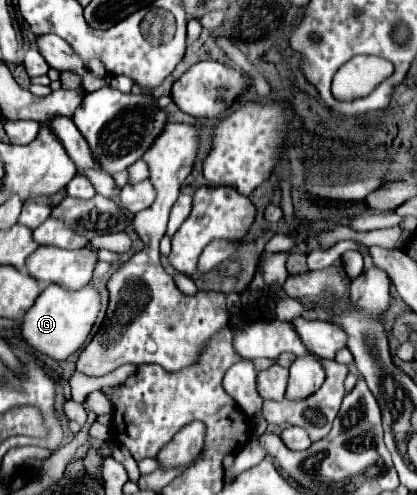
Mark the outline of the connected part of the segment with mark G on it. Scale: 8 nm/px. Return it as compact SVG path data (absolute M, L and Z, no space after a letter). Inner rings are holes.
M46 285L38 295L38 301L26 311L22 319L22 339L36 351L50 359L62 361L82 347L100 309L100 295L94 285L86 285L78 291L68 291L60 285Z

